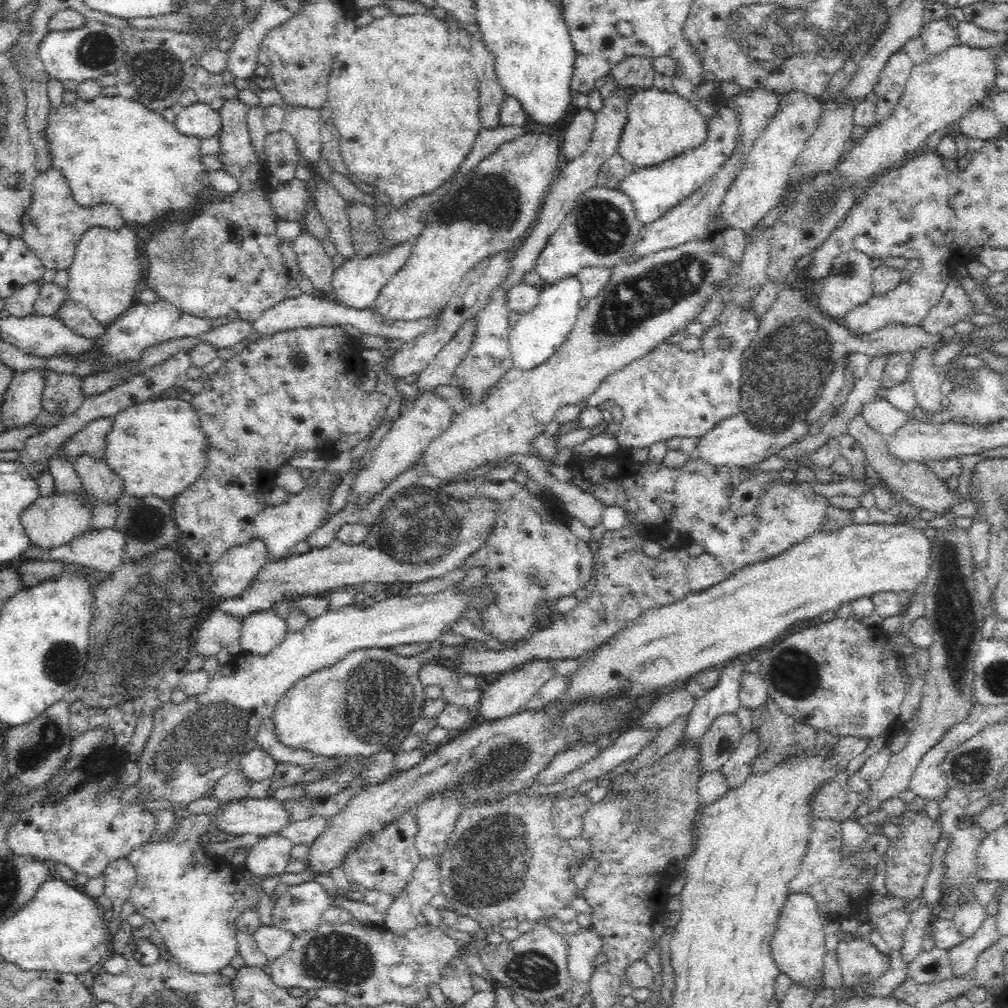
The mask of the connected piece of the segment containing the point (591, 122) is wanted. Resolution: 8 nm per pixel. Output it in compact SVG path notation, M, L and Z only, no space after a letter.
M582 108L568 124L562 135L562 154L567 162L580 158L589 145L595 125L595 113L589 108Z

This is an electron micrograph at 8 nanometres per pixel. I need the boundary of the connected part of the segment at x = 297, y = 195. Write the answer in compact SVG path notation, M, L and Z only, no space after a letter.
M296 178L279 185L269 195L276 218L300 224L304 224L305 206L312 197L314 196L305 190L305 181Z

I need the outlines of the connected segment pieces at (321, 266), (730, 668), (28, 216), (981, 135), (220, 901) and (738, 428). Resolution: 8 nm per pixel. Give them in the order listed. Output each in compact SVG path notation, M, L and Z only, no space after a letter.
M303 229L294 240L293 249L300 270L312 282L317 295L327 297L331 292L331 280L335 270L332 258L326 254L322 243L310 231Z
M741 657L740 660L729 659L727 663L720 667L718 682L711 689L708 689L704 696L695 700L695 705L689 714L688 725L678 745L682 743L699 744L701 736L708 730L708 727L716 720L717 716L720 716L720 714L736 714L741 704L738 690L740 690L740 684L742 684L742 676L746 674L746 663Z
M51 166L38 173L33 180L30 206L20 217L22 236L19 238L43 262L48 270L67 270L72 264L78 240L84 231L92 227L117 229L125 225L125 220L116 206L102 204L92 208L78 206L72 198L66 181Z
M976 107L959 120L960 132L964 136L986 141L1002 134L1004 126L998 122L991 108Z
M206 813L185 814L172 836L137 846L127 856L127 861L134 867L137 874L137 881L129 898L136 913L156 924L169 954L174 956L182 968L192 973L220 973L220 970L228 966L232 959L238 955L235 926L237 919L247 909L250 911L258 910L258 902L260 902L260 896L256 890L258 884L266 878L274 878L274 876L284 874L286 866L292 860L292 848L294 848L294 843L284 837L282 833L260 837L258 842L252 846L238 848L245 849L245 857L241 865L244 866L246 872L244 870L234 872L232 868L218 870L218 886L220 886L220 874L222 874L222 888L226 892L234 892L234 894L222 894L222 898L220 898L220 894L216 896L216 890L200 890L198 888L200 886L198 882L204 882L204 878L202 878L202 853L204 850L197 840L204 834L210 820L211 818Z
M741 412L736 416L730 416L729 419L722 420L721 424L708 431L705 436L700 437L696 450L689 456L708 467L748 468L770 458L776 452L780 452L784 446L802 440L809 434L810 428L811 426L806 420L798 421L793 423L791 428L782 432L782 435L770 436L750 427L744 413Z

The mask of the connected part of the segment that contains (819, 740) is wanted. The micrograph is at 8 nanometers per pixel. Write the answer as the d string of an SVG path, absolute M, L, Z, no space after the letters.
M769 698L762 706L752 710L751 730L758 733L760 737L760 746L758 746L758 756L751 765L751 772L765 771L771 765L777 763L783 757L793 755L800 751L810 751L817 753L818 751L829 751L829 748L835 743L836 736L826 731L821 731L805 723L798 723L796 720L787 716L781 708Z

